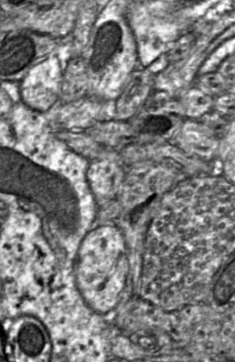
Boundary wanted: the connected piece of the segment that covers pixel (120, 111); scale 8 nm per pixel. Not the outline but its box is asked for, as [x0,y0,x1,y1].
[115,67,155,121]

